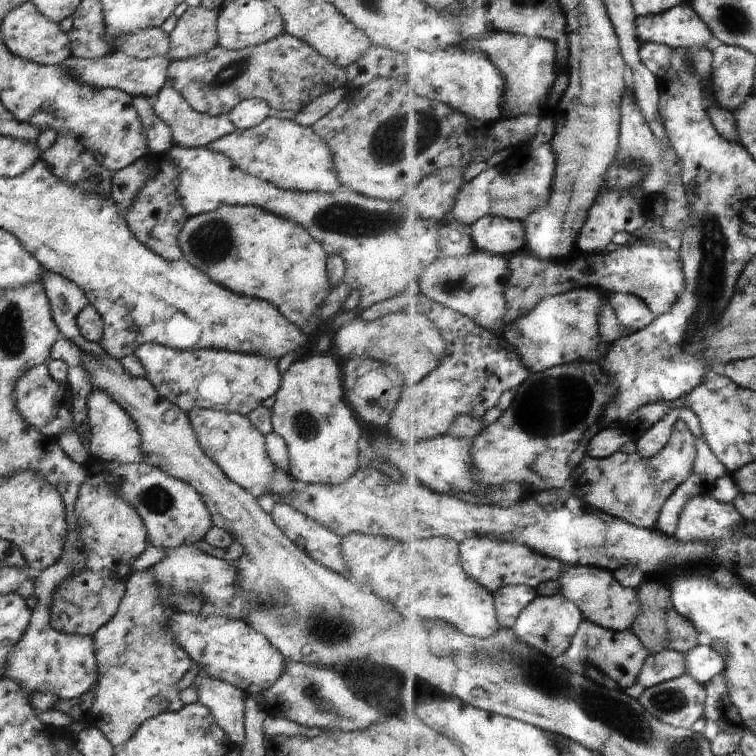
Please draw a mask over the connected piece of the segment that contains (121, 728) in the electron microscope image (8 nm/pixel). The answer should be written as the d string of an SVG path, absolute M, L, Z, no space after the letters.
M149 569L133 572L128 577L124 596L117 609L118 612L112 616L112 620L108 620L92 636L98 661L98 680L93 690L96 705L90 716L92 724L115 748L124 746L146 720L160 713L180 710L185 705L180 700L180 691L176 684L194 663L166 630L168 618L176 614L176 610L160 601L160 588L156 586L156 580Z

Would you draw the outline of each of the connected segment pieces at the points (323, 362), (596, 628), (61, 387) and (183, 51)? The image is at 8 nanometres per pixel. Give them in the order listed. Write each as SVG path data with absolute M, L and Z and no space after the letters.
M331 351L308 358L295 358L288 370L282 374L280 388L276 391L271 423L273 431L286 443L289 458L287 472L304 484L343 484L360 468L360 449L365 429L355 416L347 400L344 400L342 361Z
M589 620L580 627L579 634L576 635L575 642L570 647L570 656L576 662L582 662L586 666L590 664L596 666L602 674L613 679L620 688L625 690L639 683L640 674L651 655L650 648L640 642L632 631L613 631Z
M45 363L33 366L16 380L14 398L16 398L14 404L20 416L23 416L24 420L36 428L40 434L55 439L64 430L77 430L74 426L74 416L72 416L73 395L70 385L58 384L50 376Z
M202 5L188 7L177 18L174 30L169 34L171 60L186 60L202 52L212 50L216 44L216 20L219 10L208 10Z

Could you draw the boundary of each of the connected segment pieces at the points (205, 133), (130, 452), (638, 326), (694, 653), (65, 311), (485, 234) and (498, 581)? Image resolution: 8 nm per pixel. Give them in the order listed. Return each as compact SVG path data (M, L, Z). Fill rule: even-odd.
M162 87L162 90L156 95L156 103L153 105L154 114L164 122L168 124L168 128L172 130L172 142L178 148L194 148L205 147L211 142L216 142L223 136L228 136L232 132L236 132L236 127L232 124L231 120L228 120L228 116L209 116L203 115L200 112L196 112L186 99L176 92L172 87Z
M92 389L86 406L92 433L88 444L91 457L105 462L120 462L120 464L138 464L138 462L148 464L148 456L144 456L144 452L140 450L141 438L136 423L128 416L128 412L118 406L118 402L114 402L106 392Z
M611 293L608 301L628 335L643 331L656 320L657 316L652 312L651 305L635 294Z
M700 645L689 653L686 653L688 659L688 670L690 674L700 680L702 684L710 682L716 674L728 670L728 660L720 650L716 650L712 645Z
M44 269L44 274L40 278L44 287L45 295L50 303L52 318L58 327L61 337L71 340L90 356L102 356L105 354L97 343L87 341L79 331L76 318L78 313L88 305L89 302L71 280L54 274Z
M488 215L471 226L478 249L511 258L527 244L524 221Z
M474 536L460 543L462 566L469 576L480 582L493 593L507 586L529 586L538 588L544 582L557 581L566 574L568 564L560 558L543 555L536 549L528 548L508 538L490 538L490 536Z

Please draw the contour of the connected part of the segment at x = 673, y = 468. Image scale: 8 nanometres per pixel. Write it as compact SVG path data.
M679 422L672 438L674 444L664 448L654 458L644 457L638 452L627 454L621 451L603 459L588 455L572 482L571 493L620 520L645 529L658 529L660 512L679 490L680 484L694 474L698 458L696 436L686 422Z

